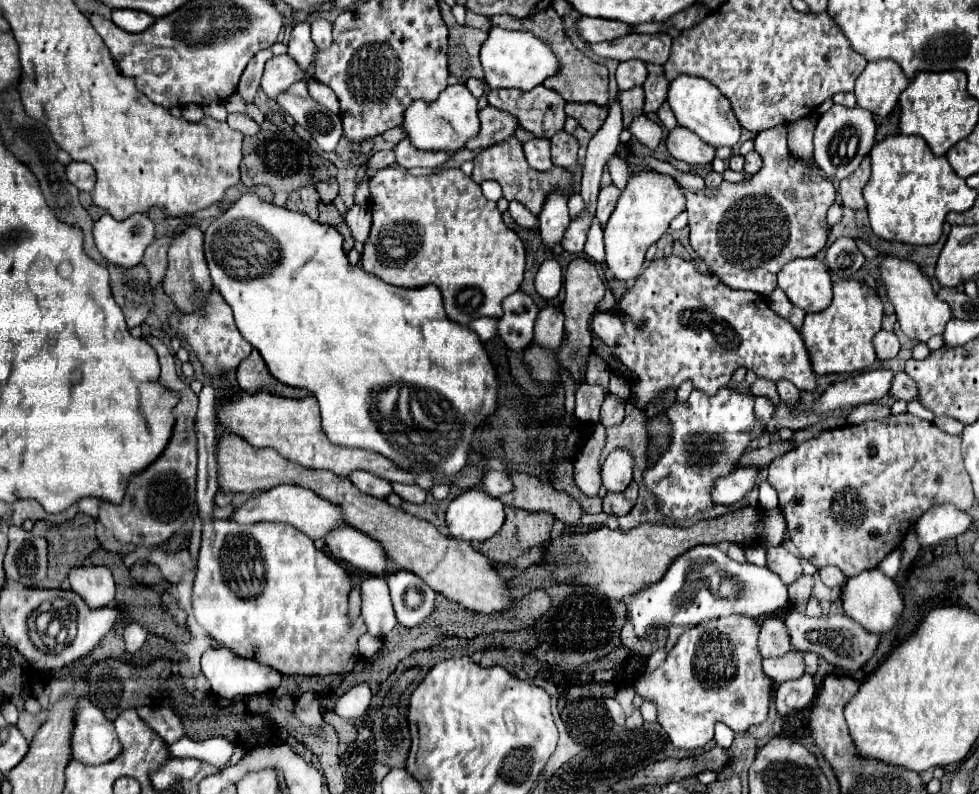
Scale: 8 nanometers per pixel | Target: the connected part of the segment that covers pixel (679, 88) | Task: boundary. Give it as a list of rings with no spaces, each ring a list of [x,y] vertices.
[[[678,76],[676,80],[670,82],[668,90],[668,104],[672,112],[676,114],[676,120],[680,126],[692,130],[698,134],[704,142],[720,148],[720,146],[736,146],[740,142],[740,124],[736,116],[732,114],[730,102],[724,98],[724,94],[710,84],[704,78],[694,78],[694,76]]]

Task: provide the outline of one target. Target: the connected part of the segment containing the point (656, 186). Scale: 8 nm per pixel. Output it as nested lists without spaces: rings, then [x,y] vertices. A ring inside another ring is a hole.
[[[650,172],[630,176],[616,210],[604,226],[606,264],[618,280],[632,280],[640,274],[646,250],[660,240],[660,236],[668,230],[670,222],[684,210],[684,200],[686,198],[672,176]]]

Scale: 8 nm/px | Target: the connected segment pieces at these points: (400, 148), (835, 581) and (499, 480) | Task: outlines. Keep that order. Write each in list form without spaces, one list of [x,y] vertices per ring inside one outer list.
[[[402,140],[400,144],[396,144],[394,148],[396,152],[396,162],[398,166],[410,170],[410,168],[438,168],[442,166],[446,160],[450,160],[454,156],[454,152],[430,152],[430,150],[418,150],[412,144],[408,144],[408,140]]]
[[[826,566],[826,568],[820,568],[820,578],[822,582],[828,586],[828,588],[834,588],[834,586],[844,586],[846,584],[846,576],[836,568],[836,566]]]
[[[488,470],[484,476],[484,486],[482,490],[492,494],[492,496],[502,496],[506,492],[512,492],[512,480],[508,472],[498,472],[498,470]]]

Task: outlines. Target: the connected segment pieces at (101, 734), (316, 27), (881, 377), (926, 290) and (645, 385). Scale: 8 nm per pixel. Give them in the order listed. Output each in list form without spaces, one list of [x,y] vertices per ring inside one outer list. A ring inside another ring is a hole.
[[[88,698],[80,700],[76,728],[72,736],[72,756],[88,764],[110,762],[120,756],[122,744],[114,724]]]
[[[316,18],[312,20],[312,40],[316,44],[316,48],[324,50],[332,44],[332,24],[324,18]]]
[[[870,370],[858,374],[854,380],[838,382],[830,386],[822,398],[814,404],[814,412],[818,416],[832,412],[832,410],[842,410],[850,408],[856,404],[866,404],[866,402],[876,402],[884,398],[890,392],[890,384],[894,380],[892,370]]]
[[[896,256],[884,258],[884,260],[886,262],[882,262],[880,278],[882,278],[882,284],[888,290],[888,298],[896,310],[900,330],[908,338],[918,340],[918,342],[926,342],[928,338],[942,334],[946,322],[952,318],[952,310],[946,302],[938,300],[928,276],[924,276],[914,262],[906,262],[906,260],[896,258]]]
[[[678,256],[654,260],[636,278],[632,290],[620,298],[618,306],[618,312],[596,312],[590,326],[594,334],[598,334],[612,348],[616,358],[638,376],[630,390],[630,402],[636,408],[646,408],[662,392],[670,388],[678,390],[686,380],[690,380],[696,390],[714,396],[720,388],[728,386],[738,368],[754,370],[758,378],[772,382],[790,380],[800,390],[816,390],[816,374],[812,370],[802,334],[770,308],[766,296],[728,288],[714,274],[700,272],[692,262],[686,262]]]

